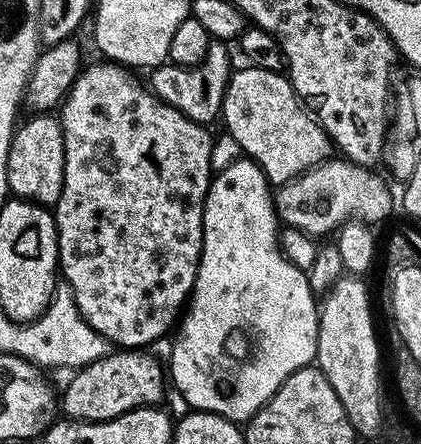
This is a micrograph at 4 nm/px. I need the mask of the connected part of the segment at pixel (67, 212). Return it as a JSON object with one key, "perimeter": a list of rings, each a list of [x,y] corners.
{"perimeter":[[[115,63],[103,64],[92,65],[89,69],[87,66],[81,72],[76,82],[72,84],[72,88],[69,89],[58,113],[64,136],[64,154],[66,155],[62,195],[54,207],[56,242],[60,248],[58,269],[62,274],[63,284],[68,285],[74,295],[74,303],[78,307],[82,319],[113,346],[136,351],[144,347],[140,345],[151,346],[157,339],[169,332],[168,328],[171,330],[177,324],[196,282],[196,272],[200,266],[202,243],[204,242],[204,200],[208,194],[208,184],[212,182],[214,176],[212,137],[208,134],[209,130],[205,126],[182,115],[180,109],[170,107],[162,99],[155,97],[147,84],[140,85],[138,78],[131,77],[131,75],[136,75],[129,72],[125,66]]]}

